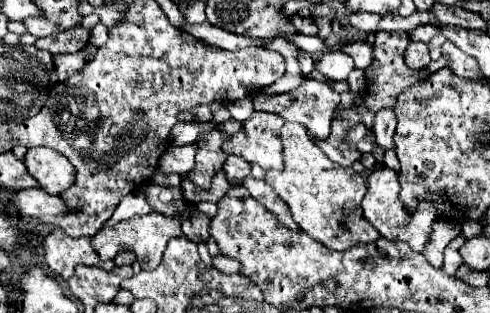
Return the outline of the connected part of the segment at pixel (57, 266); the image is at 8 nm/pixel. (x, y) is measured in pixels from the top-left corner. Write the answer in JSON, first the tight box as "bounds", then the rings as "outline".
{"bounds":[43,228,113,280],"outline":[[[55,228],[49,236],[43,240],[43,256],[45,264],[51,272],[59,274],[63,280],[67,280],[73,274],[73,268],[77,264],[85,266],[97,266],[103,270],[113,270],[113,260],[99,260],[97,252],[91,246],[91,238],[71,238],[63,230]]]}

